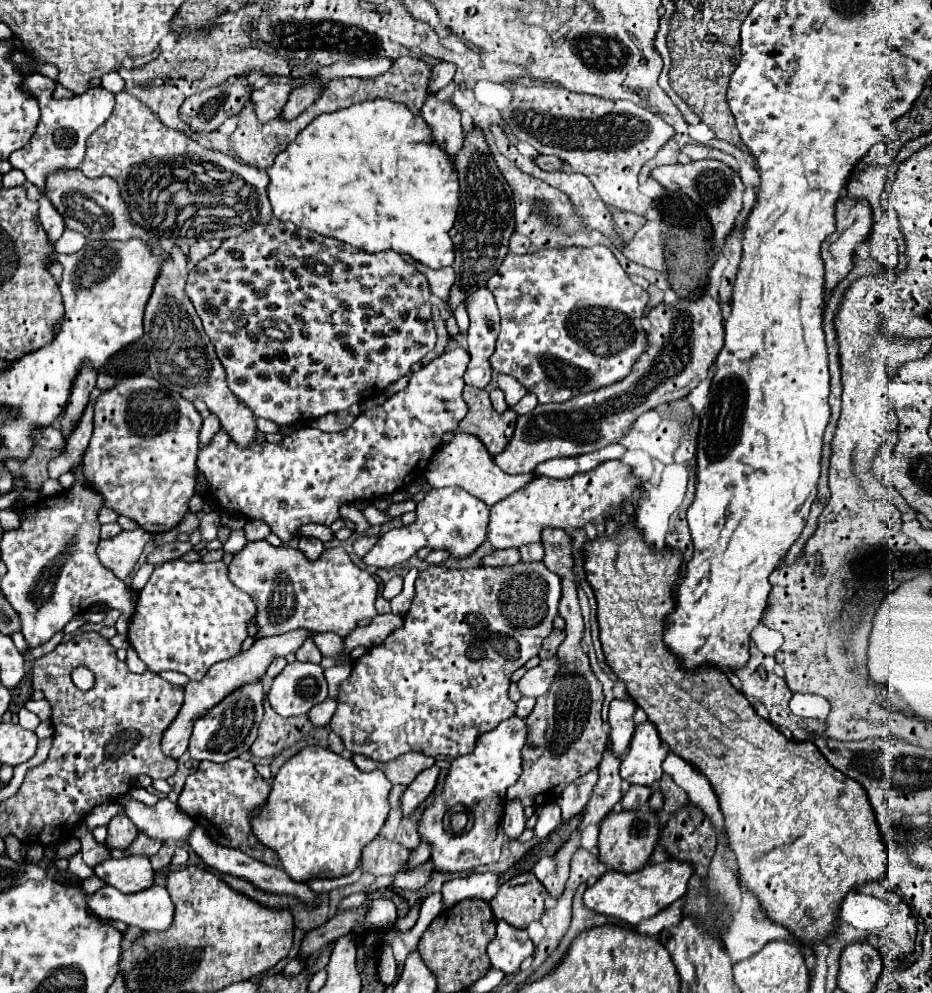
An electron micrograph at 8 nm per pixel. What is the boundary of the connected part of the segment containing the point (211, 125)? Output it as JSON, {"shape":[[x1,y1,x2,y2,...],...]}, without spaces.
{"shape":[[238,78,236,84,220,84,184,100,180,106,180,118,192,132,216,132,226,118,238,114,250,96,246,78]]}

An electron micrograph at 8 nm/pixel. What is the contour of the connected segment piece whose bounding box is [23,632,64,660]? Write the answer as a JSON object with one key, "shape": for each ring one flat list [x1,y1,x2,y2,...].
{"shape":[[58,632,54,638,50,639,50,642,46,642,46,644,43,644,34,650,27,650,23,655,31,656,33,660,40,658,40,656,43,656,44,654,54,650,54,646,56,646,58,642,62,642,62,638,64,638,64,632]]}

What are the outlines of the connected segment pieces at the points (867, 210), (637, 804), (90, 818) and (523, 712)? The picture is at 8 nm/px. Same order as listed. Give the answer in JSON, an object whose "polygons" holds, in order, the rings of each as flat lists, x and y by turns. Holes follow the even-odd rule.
{"polygons":[[[840,198,836,204,836,232,830,234,822,244,822,260,826,264,826,294,848,274,852,268,852,254,854,246,870,236,872,230,872,208,866,200,854,200,854,198],[846,200,852,200,854,206,846,206]],[[630,786,630,790,626,792,626,796,622,798,622,808,624,810,640,810,648,798,650,798,652,790,650,788,636,788,636,786]],[[108,802,108,804,100,804,96,806,86,818,84,818,84,824,88,830,94,830,98,828,100,824,108,824,108,820,112,820,116,814,124,814,124,806,120,802]],[[522,698,518,704,516,704,516,714,514,716,518,716,518,718,524,718,526,720,526,716,532,712,532,708,534,708,534,698]]]}

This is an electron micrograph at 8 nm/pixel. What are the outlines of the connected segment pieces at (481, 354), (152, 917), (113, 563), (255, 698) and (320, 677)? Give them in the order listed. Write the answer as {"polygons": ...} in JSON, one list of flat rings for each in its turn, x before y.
{"polygons":[[[480,288,480,292,468,296,466,302,470,314,470,328,468,328,470,364,464,374,464,380,470,386,486,388,492,382,490,356,494,352,494,342,500,332,500,316,488,288]],[[104,886,92,896,88,896,88,908,96,912,100,918,110,918,110,920,122,920,128,926,138,926,144,932,162,932,172,924,174,916,174,904,166,892,164,886,150,886,138,894,120,894,112,886]],[[136,528,132,532,120,532,114,538,100,540,98,558,108,570,112,570,120,580,124,580,134,570,140,554,144,550,144,544,150,538,152,536,148,532,144,532,142,528]],[[262,678,252,682,252,684,244,684,242,688,230,692,220,704,216,704,206,716,198,718,194,724,194,732,190,738,190,746,188,752,192,756,192,760,210,760,210,762,226,762,232,760,236,756,242,756,250,750,252,742,258,736,258,726,264,718,264,684]],[[292,662,274,678,268,690,268,702,276,714,290,718,308,714,312,706,328,696,324,670,310,662]]]}

